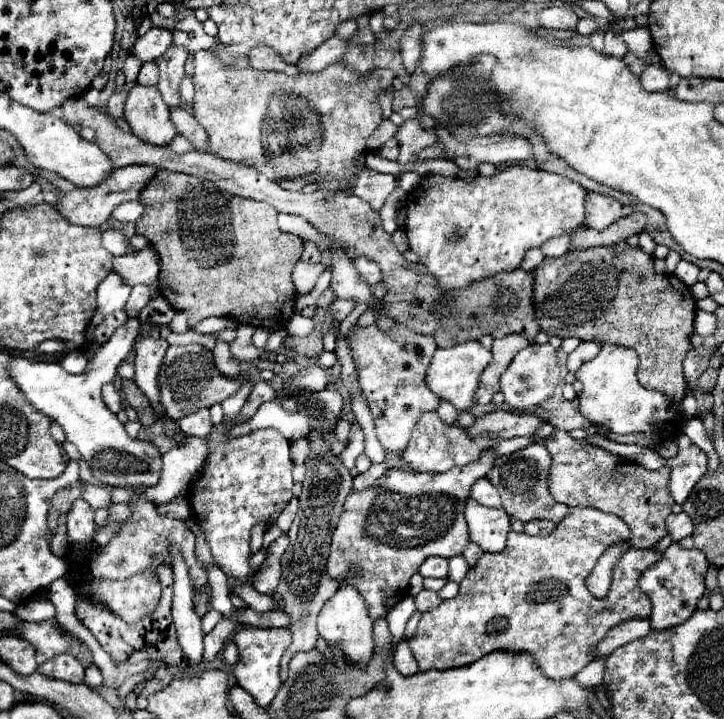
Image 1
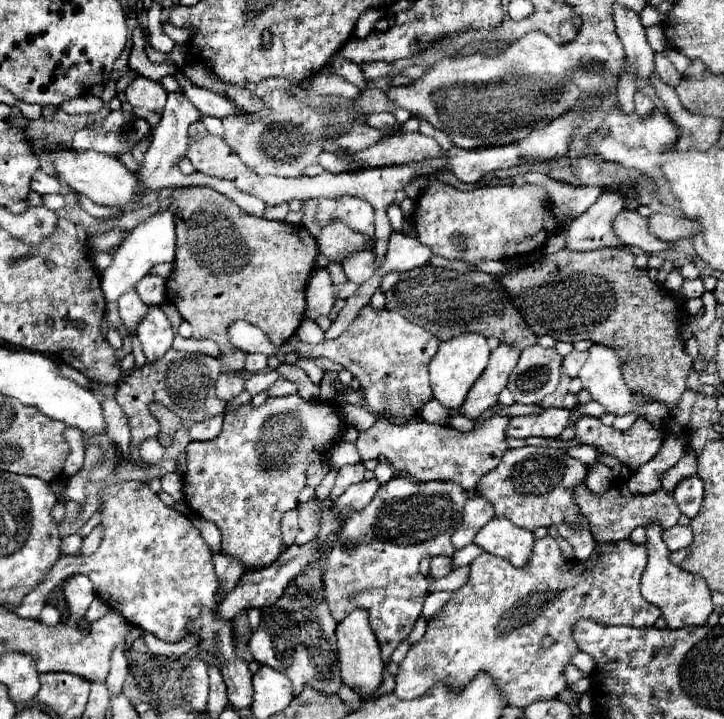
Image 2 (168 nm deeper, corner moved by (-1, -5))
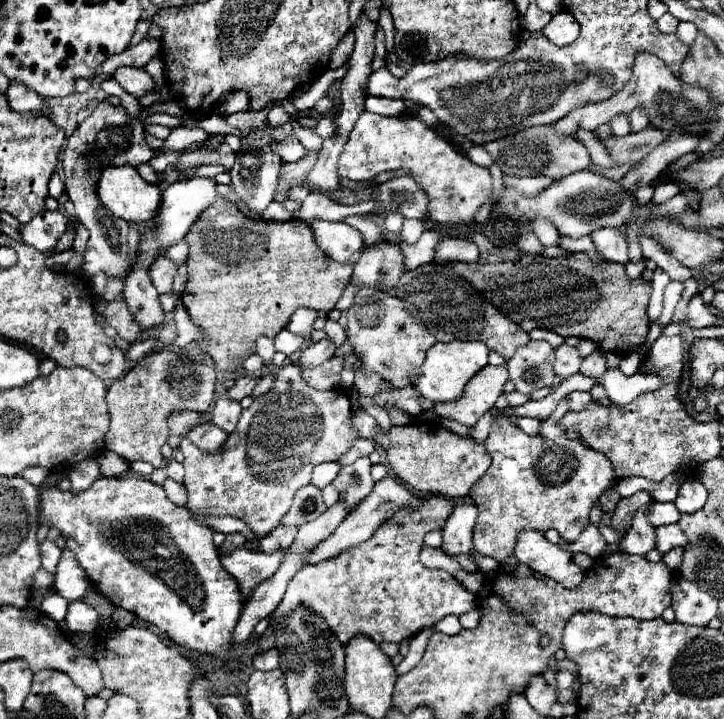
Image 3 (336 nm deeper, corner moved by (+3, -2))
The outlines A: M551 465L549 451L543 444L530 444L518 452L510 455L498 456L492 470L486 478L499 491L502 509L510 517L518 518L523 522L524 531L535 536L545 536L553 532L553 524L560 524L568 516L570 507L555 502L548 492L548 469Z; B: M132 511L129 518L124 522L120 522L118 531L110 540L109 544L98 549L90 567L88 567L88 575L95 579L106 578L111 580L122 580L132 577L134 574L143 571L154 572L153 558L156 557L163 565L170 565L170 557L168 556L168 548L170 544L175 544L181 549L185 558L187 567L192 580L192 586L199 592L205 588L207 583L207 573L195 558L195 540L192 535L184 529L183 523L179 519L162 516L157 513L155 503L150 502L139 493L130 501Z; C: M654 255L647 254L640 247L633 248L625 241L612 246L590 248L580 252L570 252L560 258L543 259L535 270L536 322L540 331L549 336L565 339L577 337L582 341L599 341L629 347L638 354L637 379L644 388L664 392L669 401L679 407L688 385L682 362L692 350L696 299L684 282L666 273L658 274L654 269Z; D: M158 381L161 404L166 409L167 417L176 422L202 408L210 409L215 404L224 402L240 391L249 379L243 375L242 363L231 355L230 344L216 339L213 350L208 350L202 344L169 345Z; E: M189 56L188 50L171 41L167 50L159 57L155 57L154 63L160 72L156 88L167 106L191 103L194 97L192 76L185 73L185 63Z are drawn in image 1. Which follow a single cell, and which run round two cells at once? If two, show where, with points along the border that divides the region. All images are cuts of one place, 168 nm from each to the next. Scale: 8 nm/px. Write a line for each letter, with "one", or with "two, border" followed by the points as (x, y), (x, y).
A: two, border (524, 523), (538, 518), (550, 519), (554, 523)
B: one
C: one
D: two, border (212, 350), (215, 366), (220, 371), (229, 376), (242, 375)
E: two, border (185, 75), (179, 82), (179, 96), (183, 101)

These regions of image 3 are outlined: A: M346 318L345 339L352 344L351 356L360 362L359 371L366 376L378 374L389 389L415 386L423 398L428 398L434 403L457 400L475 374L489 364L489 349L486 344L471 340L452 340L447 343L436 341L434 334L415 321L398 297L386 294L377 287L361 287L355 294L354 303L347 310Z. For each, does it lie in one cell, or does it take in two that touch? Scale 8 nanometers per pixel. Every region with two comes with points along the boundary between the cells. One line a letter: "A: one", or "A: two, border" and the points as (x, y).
A: two, border (436, 341), (424, 356), (420, 375), (415, 385)

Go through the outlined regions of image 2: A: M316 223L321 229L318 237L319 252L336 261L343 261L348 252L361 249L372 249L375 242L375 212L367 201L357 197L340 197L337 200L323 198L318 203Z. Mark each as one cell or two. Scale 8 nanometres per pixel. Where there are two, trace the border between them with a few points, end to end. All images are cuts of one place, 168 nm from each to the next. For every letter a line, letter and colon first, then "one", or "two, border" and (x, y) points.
A: two, border (321, 230), (329, 222), (336, 219), (341, 220), (353, 231), (358, 232), (371, 247)

